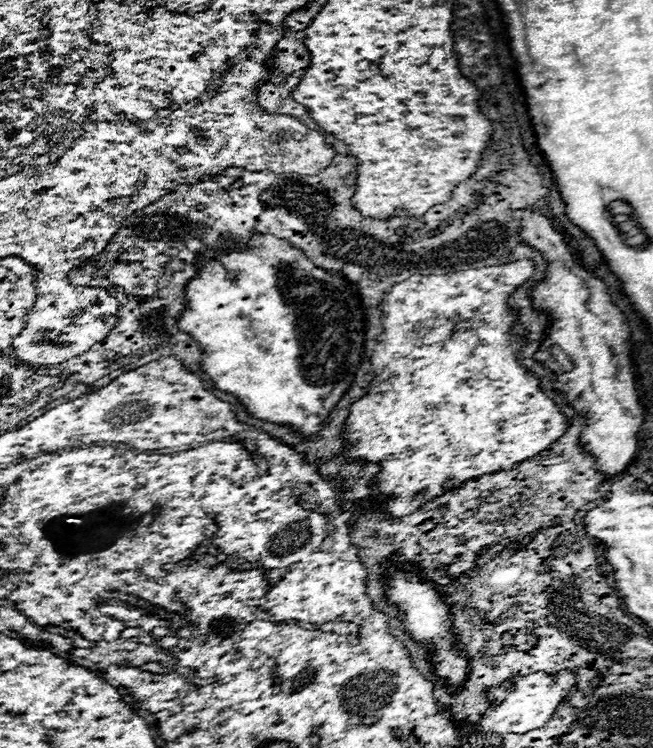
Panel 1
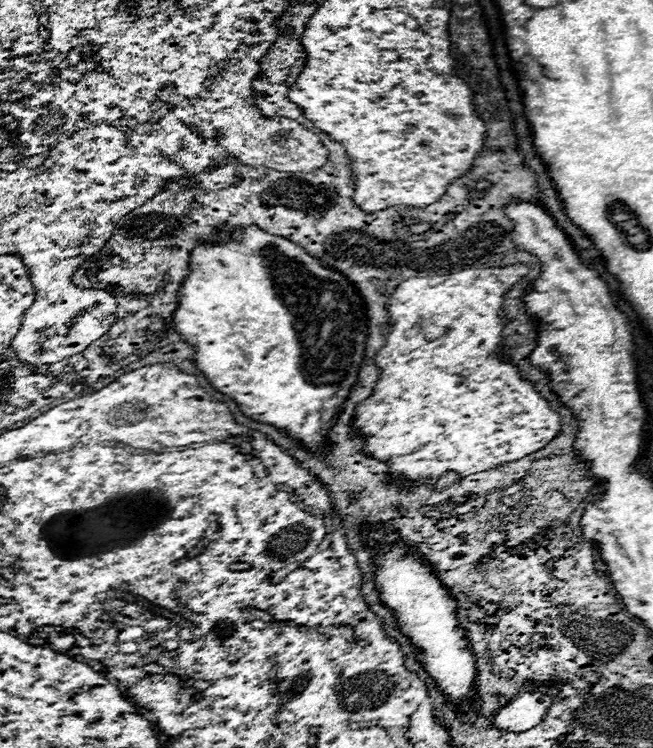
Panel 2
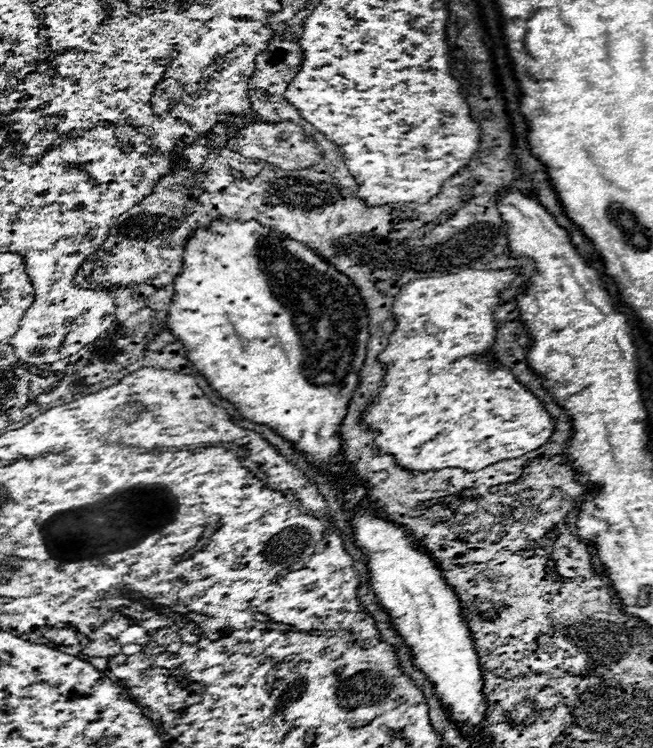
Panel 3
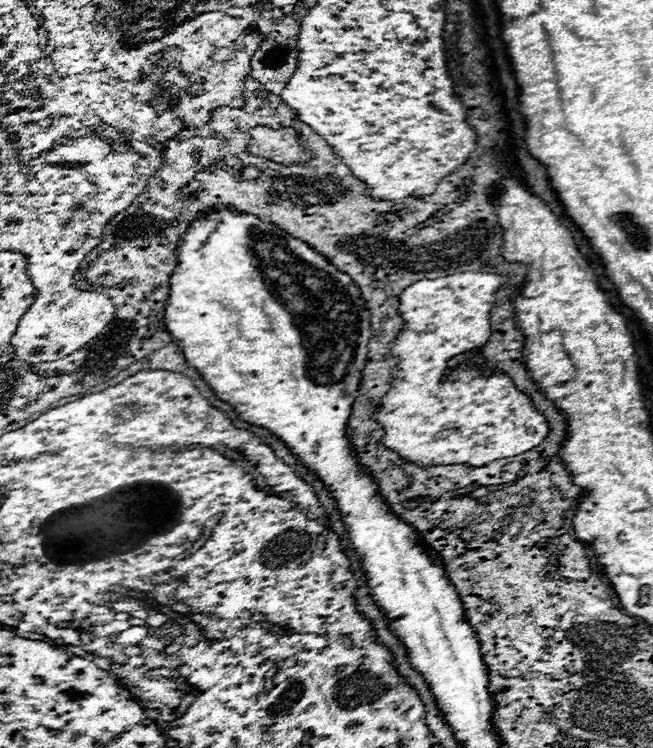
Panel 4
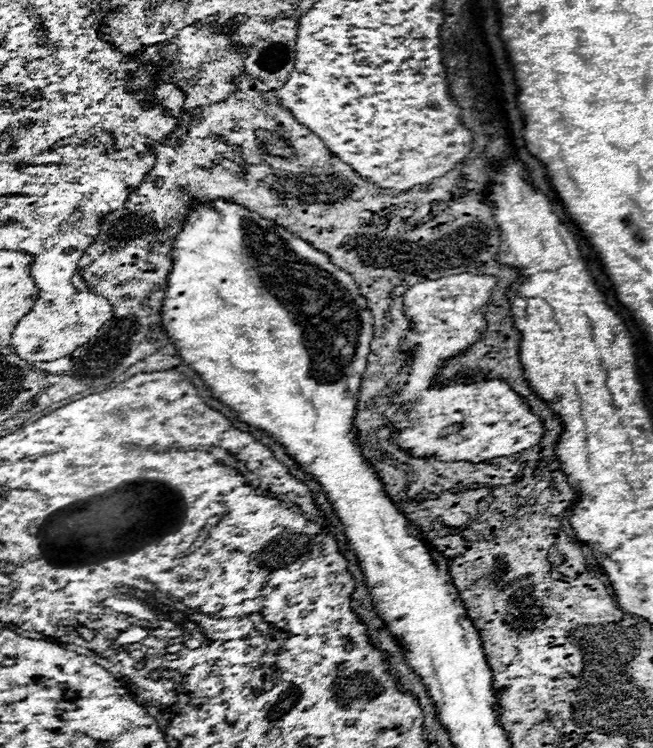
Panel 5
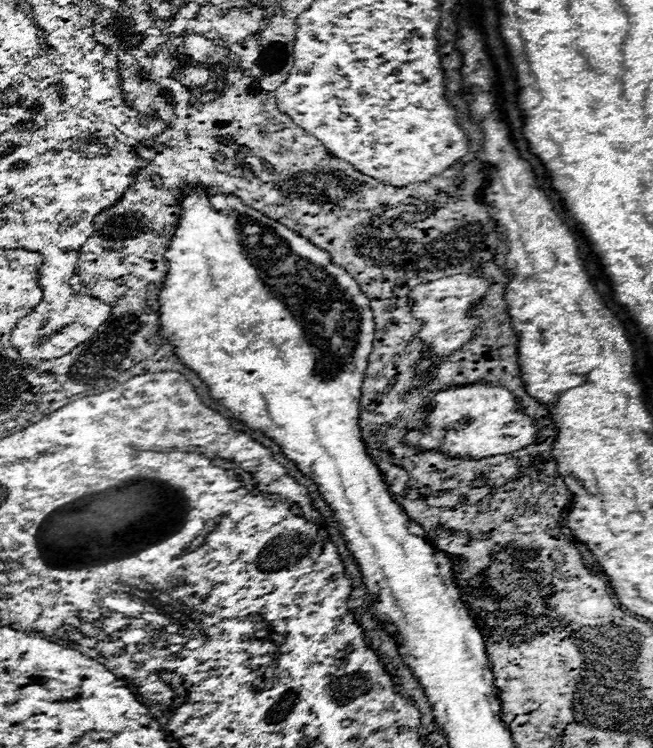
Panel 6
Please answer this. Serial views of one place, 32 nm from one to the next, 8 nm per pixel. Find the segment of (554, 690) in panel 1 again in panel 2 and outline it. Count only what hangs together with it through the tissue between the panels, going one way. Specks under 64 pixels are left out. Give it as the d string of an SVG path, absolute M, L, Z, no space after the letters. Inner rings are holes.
M540 686L536 694L522 694L518 700L514 700L508 708L500 710L500 714L496 716L496 726L502 726L506 730L514 730L514 732L524 732L534 728L536 724L542 722L548 706L552 700L544 700L540 702L540 694L546 692L548 686Z

